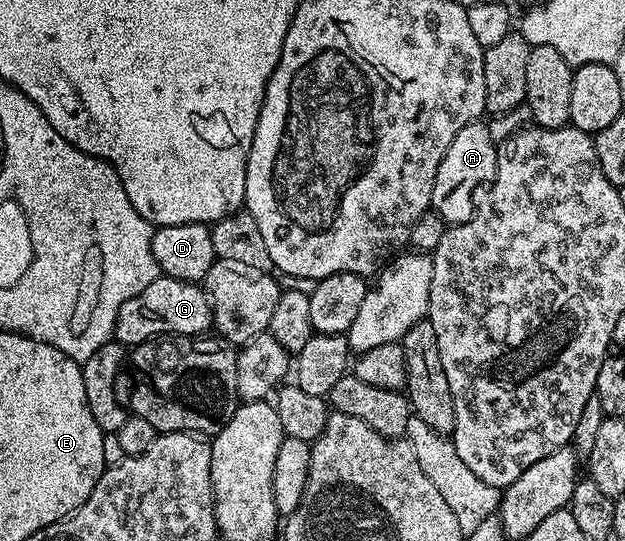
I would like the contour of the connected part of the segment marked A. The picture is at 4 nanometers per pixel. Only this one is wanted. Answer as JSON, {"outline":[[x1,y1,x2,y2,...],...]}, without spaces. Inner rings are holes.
{"outline":[[485,122,468,124,463,126,463,130,459,130,459,134,455,134,455,142,447,146,447,154,443,154,443,162,439,162,435,186,431,190,432,211,436,212,446,225,462,224,472,218,479,189,488,185,497,172,498,147,498,141,493,141]]}

